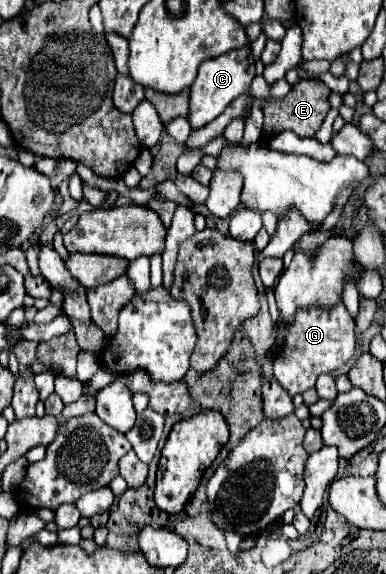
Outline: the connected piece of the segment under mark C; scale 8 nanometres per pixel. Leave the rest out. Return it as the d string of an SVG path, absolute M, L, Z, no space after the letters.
M244 46L240 50L232 50L226 52L224 56L216 56L212 60L204 60L204 64L200 64L198 76L190 86L190 126L192 130L202 128L204 124L212 122L216 116L220 116L224 112L224 108L236 100L236 96L242 96L244 92L248 92L250 82L254 78L254 58L250 54L250 48Z

